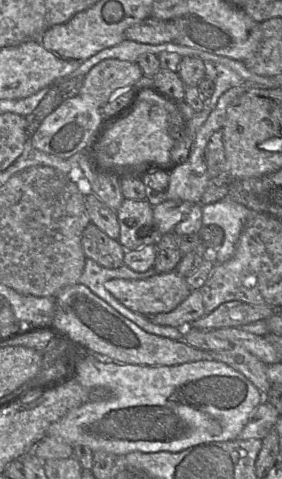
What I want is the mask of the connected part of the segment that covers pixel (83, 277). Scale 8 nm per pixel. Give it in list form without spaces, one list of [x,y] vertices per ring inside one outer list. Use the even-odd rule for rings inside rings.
[[[86,258],[83,271],[79,278],[79,284],[86,286],[93,294],[109,304],[113,309],[125,318],[132,321],[132,317],[140,313],[129,310],[114,298],[105,288],[104,282],[111,279],[141,280],[159,273],[154,268],[144,272],[136,272],[126,265],[108,269],[100,266],[95,261]]]

